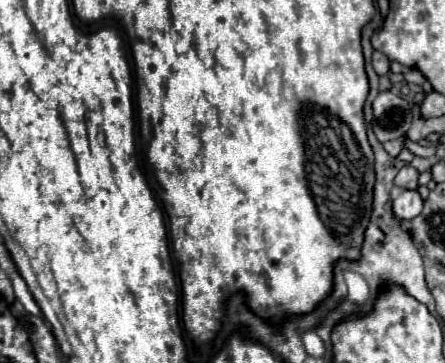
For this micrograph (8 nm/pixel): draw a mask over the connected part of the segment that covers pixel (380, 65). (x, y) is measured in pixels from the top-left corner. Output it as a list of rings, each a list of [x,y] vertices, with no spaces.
[[[374,51],[374,55],[372,55],[372,65],[374,65],[374,71],[382,77],[382,75],[388,75],[388,71],[390,71],[390,61],[388,61],[388,57],[384,55],[384,53],[380,53],[380,51]]]

